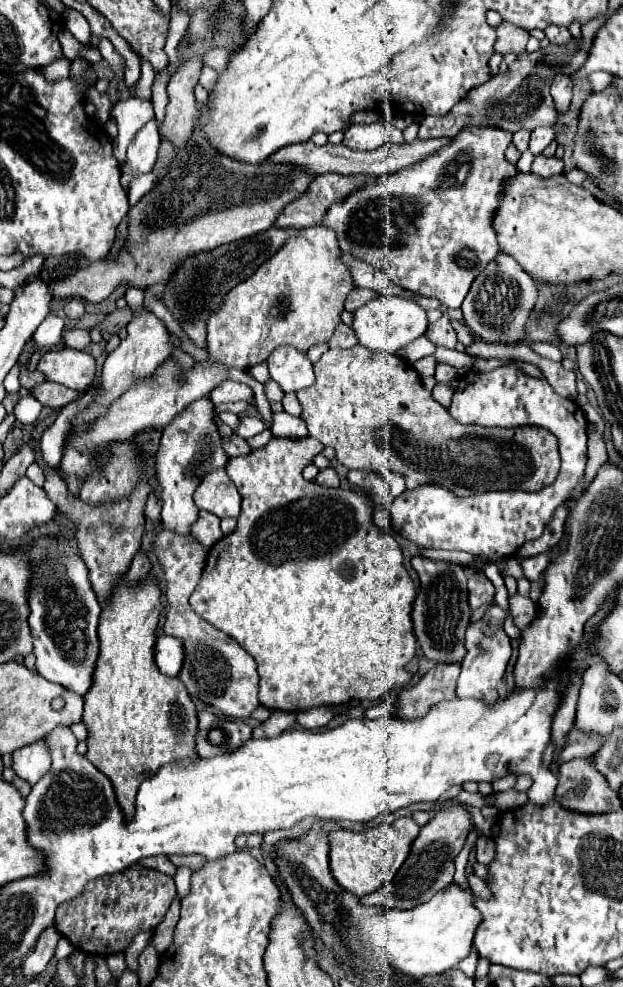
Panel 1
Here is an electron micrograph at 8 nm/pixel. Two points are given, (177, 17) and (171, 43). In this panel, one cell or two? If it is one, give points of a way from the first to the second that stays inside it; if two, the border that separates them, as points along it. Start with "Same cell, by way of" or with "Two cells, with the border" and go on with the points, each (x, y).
Same cell, by way of (175, 30)

